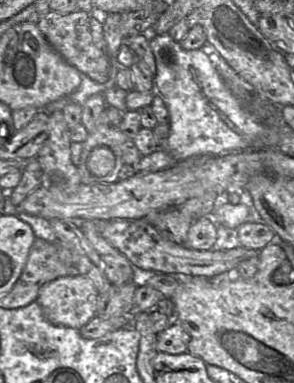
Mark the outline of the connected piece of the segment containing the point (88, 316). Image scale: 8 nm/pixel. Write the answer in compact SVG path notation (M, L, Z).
M72 273L43 285L36 302L51 324L80 329L96 316L98 297L91 279Z

